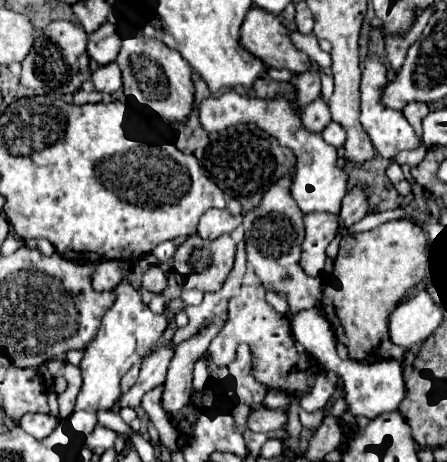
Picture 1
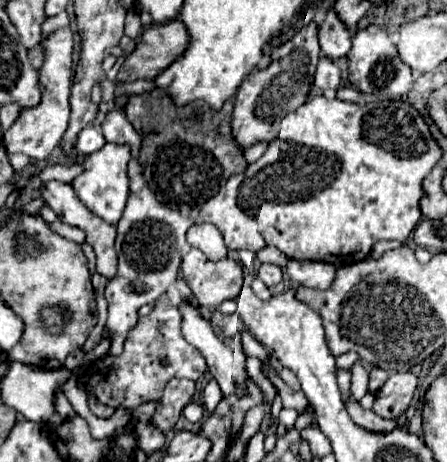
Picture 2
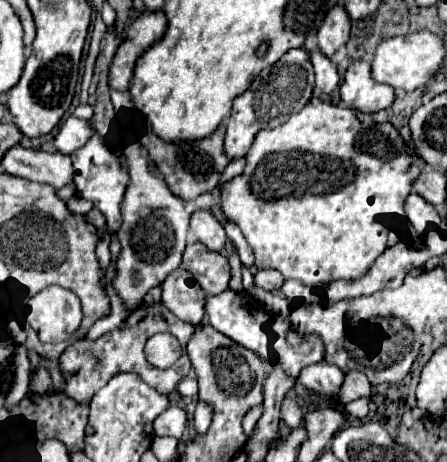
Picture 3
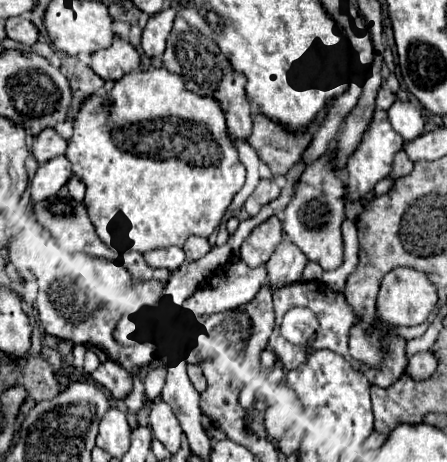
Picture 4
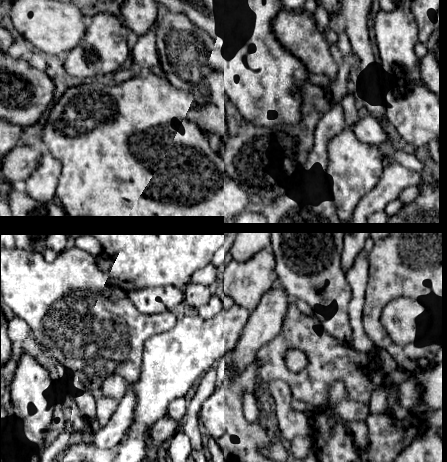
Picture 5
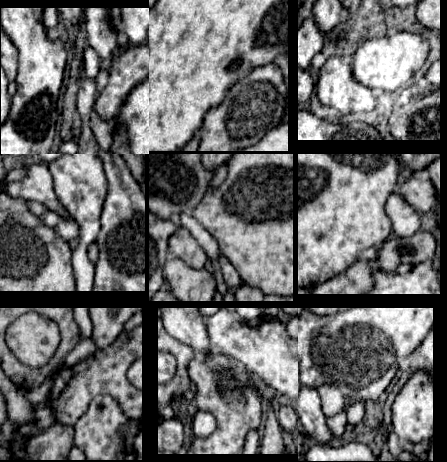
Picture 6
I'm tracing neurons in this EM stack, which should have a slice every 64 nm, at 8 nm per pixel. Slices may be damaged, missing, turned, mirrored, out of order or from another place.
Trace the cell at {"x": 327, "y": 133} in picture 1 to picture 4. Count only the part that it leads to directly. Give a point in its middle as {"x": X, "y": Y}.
{"x": 402, "y": 117}

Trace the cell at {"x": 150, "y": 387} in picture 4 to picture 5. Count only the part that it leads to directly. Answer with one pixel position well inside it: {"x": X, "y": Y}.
{"x": 176, "y": 408}

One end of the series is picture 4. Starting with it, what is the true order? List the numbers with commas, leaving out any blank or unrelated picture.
4, 3, 6, 5, 2, 1

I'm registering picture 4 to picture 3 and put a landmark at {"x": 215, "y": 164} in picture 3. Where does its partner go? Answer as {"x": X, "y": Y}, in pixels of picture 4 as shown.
{"x": 257, "y": 136}

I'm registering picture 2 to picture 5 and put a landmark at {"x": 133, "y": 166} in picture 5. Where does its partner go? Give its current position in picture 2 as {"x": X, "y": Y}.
{"x": 340, "y": 186}

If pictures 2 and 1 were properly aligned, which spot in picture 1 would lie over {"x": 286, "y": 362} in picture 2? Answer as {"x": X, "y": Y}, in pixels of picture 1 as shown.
{"x": 132, "y": 366}

